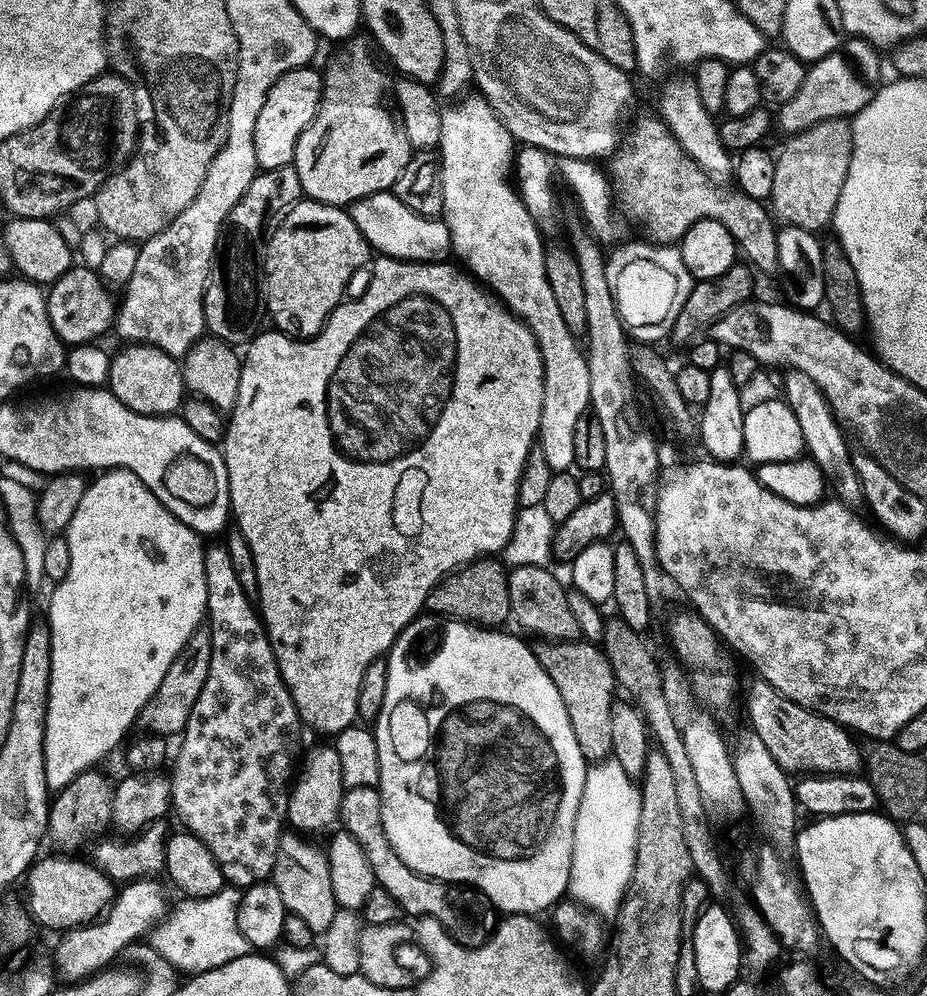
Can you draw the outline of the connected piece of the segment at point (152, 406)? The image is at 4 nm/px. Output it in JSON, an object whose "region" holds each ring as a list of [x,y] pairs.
{"region":[[[137,344],[135,346],[128,346],[125,352],[115,353],[114,359],[112,361],[112,371],[110,379],[110,391],[114,393],[118,399],[129,408],[130,411],[136,412],[138,415],[144,416],[171,416],[173,414],[179,413],[183,409],[186,403],[186,389],[184,386],[184,369],[178,363],[177,357],[166,354],[161,350],[161,348],[154,348],[151,344]]]}

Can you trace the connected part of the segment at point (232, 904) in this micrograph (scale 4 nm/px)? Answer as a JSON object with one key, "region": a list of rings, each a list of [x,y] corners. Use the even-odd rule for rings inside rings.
{"region":[[[235,886],[225,887],[223,892],[210,897],[209,900],[193,900],[191,898],[181,899],[181,904],[167,913],[166,918],[161,919],[150,933],[150,946],[170,966],[176,968],[177,973],[188,972],[189,977],[200,976],[204,972],[218,970],[238,958],[249,955],[250,945],[240,929],[240,901],[242,899],[241,889]]]}

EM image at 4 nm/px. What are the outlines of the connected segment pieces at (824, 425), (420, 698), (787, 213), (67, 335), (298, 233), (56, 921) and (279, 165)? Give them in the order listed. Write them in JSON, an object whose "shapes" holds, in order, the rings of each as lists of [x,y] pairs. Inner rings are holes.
{"shapes":[[[[802,371],[785,373],[784,394],[785,403],[795,412],[799,425],[802,428],[805,449],[809,457],[822,470],[827,485],[834,488],[835,497],[849,506],[858,506],[863,503],[861,481],[854,468],[852,448],[849,448],[839,424],[828,405],[828,400],[822,395],[819,386],[803,374]]],[[[461,622],[448,633],[449,641],[444,645],[444,652],[440,652],[440,656],[436,656],[436,660],[428,664],[428,668],[414,669],[412,664],[404,664],[404,652],[390,652],[386,660],[388,685],[384,708],[374,721],[380,759],[378,791],[384,800],[386,838],[390,838],[390,846],[398,850],[398,858],[402,858],[402,862],[406,862],[410,870],[445,885],[469,884],[485,896],[481,897],[497,913],[536,918],[541,915],[539,912],[551,913],[556,905],[569,895],[578,810],[582,806],[582,794],[586,790],[590,762],[582,754],[578,738],[574,738],[574,726],[570,726],[566,702],[562,702],[558,686],[554,686],[550,674],[540,665],[539,655],[535,651],[531,652],[518,637],[503,636],[500,632],[503,631],[485,630],[483,627]]],[[[831,120],[819,123],[810,130],[800,132],[787,141],[789,144],[775,157],[774,194],[770,201],[770,211],[781,225],[789,228],[801,228],[815,234],[822,233],[824,227],[833,223],[836,207],[842,198],[846,178],[850,174],[852,161],[852,128],[844,120]]],[[[74,266],[59,281],[51,285],[48,297],[48,313],[50,322],[56,331],[56,337],[65,345],[91,345],[99,341],[99,336],[113,331],[118,311],[117,301],[112,301],[109,285],[105,283],[101,273],[88,268]]],[[[304,198],[299,203],[291,206],[290,211],[287,213],[288,217],[284,220],[284,225],[277,230],[272,236],[272,241],[268,244],[268,256],[266,252],[266,259],[262,264],[262,284],[266,289],[266,312],[277,324],[279,331],[286,336],[293,336],[294,338],[314,338],[321,335],[328,327],[328,319],[334,314],[334,310],[345,303],[346,297],[349,295],[348,287],[352,284],[352,279],[359,274],[360,271],[367,269],[369,265],[373,263],[374,253],[372,247],[366,242],[366,238],[362,234],[362,230],[358,230],[358,226],[354,226],[352,221],[351,211],[343,208],[335,208],[334,206],[326,206],[325,204],[319,204],[317,200],[310,200]]],[[[55,854],[50,858],[41,857],[31,867],[26,883],[32,894],[30,906],[32,918],[48,928],[67,932],[85,927],[101,919],[114,904],[118,896],[115,881],[94,866],[84,864],[74,856]]],[[[309,66],[299,68],[293,72],[287,72],[276,83],[274,90],[270,90],[270,94],[266,98],[266,106],[262,106],[262,114],[258,117],[258,126],[254,130],[254,154],[258,158],[261,173],[293,167],[298,142],[302,138],[302,134],[314,122],[324,97],[323,75],[319,71],[315,72],[314,69],[315,67]]]]}

